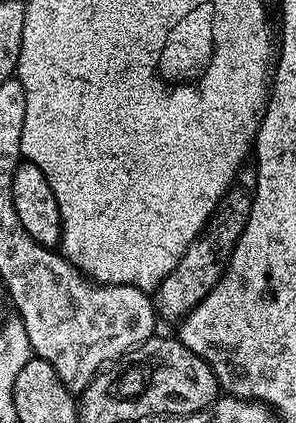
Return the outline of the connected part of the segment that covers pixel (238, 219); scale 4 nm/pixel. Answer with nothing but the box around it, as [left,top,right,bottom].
[154,165,256,324]

